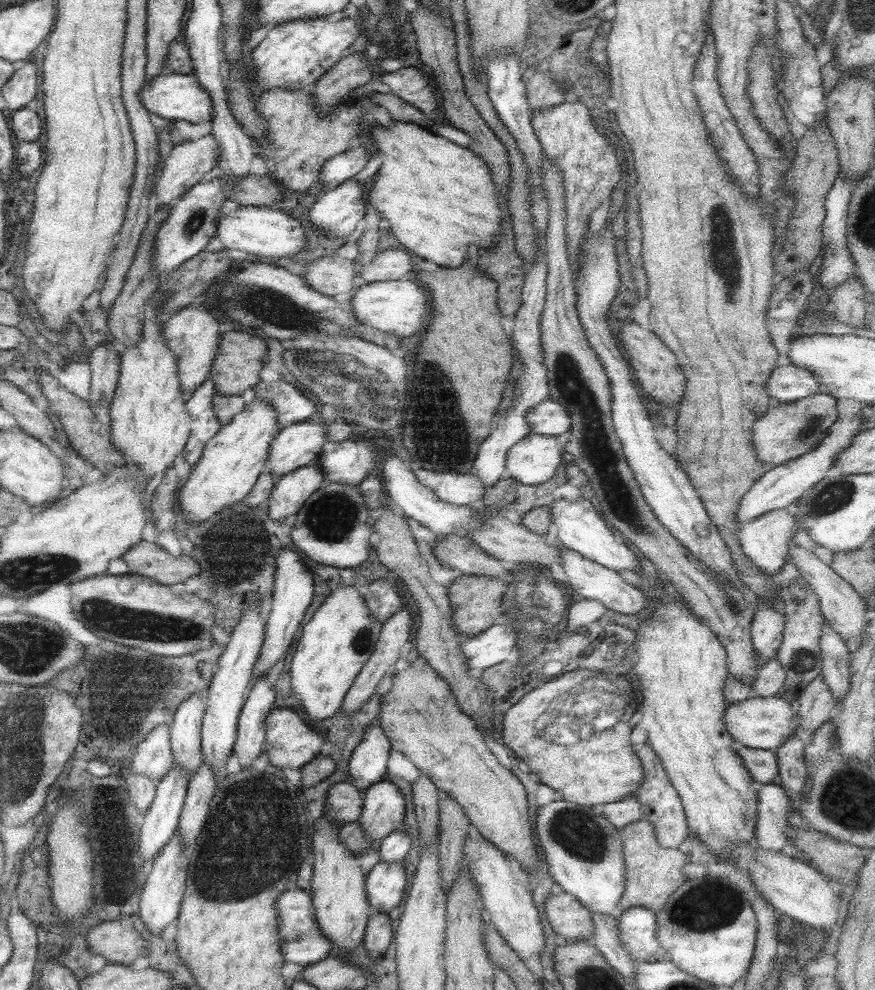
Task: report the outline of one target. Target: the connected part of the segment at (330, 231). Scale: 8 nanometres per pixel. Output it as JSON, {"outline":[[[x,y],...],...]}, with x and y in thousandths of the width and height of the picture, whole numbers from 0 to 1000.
{"outline":[[[397,181],[381,192],[370,192],[352,212],[352,221],[374,238],[392,240],[406,232],[417,216],[415,192],[409,182]]]}

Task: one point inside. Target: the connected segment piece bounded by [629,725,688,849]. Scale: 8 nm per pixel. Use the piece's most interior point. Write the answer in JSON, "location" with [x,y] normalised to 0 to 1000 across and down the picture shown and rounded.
{"location":[753,812]}

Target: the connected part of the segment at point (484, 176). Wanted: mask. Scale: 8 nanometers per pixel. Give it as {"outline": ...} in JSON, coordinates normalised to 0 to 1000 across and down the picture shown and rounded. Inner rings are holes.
{"outline":[[[429,92],[421,96],[429,105],[440,109],[450,124],[441,128],[424,128],[424,144],[430,156],[434,156],[435,166],[429,174],[419,196],[419,206],[425,208],[434,220],[442,224],[446,237],[472,255],[475,262],[490,263],[501,270],[520,271],[547,249],[562,249],[571,231],[573,213],[569,209],[566,189],[561,184],[557,167],[534,148],[518,145],[504,137],[496,136],[481,127],[485,121],[491,127],[493,117],[486,117],[462,101],[447,94]]]}

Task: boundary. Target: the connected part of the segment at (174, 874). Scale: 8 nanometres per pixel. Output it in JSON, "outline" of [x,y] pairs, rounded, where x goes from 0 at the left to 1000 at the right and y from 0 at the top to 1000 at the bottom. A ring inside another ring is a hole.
{"outline":[[[200,837],[195,847],[191,849],[186,858],[182,860],[182,864],[174,870],[173,879],[170,879],[170,884],[168,884],[161,897],[158,916],[154,919],[159,929],[163,931],[166,939],[173,941],[173,943],[184,943],[193,931],[200,929],[203,924],[203,917],[211,900],[211,889],[214,887],[211,860],[211,856],[207,854],[205,841]]]}

